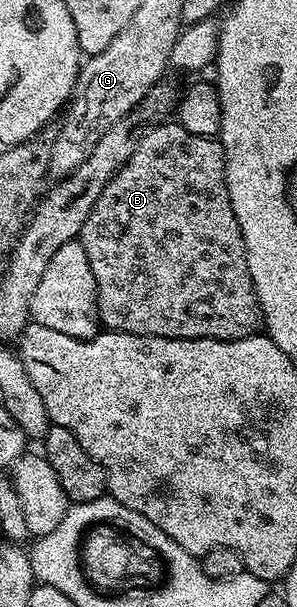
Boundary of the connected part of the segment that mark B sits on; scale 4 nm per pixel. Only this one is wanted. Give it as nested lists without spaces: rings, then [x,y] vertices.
[[[165,122],[149,128],[138,142],[138,150],[130,154],[126,166],[122,166],[122,170],[118,170],[118,174],[110,178],[102,194],[98,194],[98,202],[94,202],[94,210],[90,210],[78,239],[82,250],[86,250],[86,258],[90,258],[90,270],[94,270],[98,314],[101,325],[107,331],[139,336],[161,336],[171,340],[241,340],[247,336],[257,335],[262,324],[260,306],[256,302],[256,291],[246,262],[246,246],[226,186],[224,148],[219,139],[190,134],[190,130],[186,130],[178,122]]]

